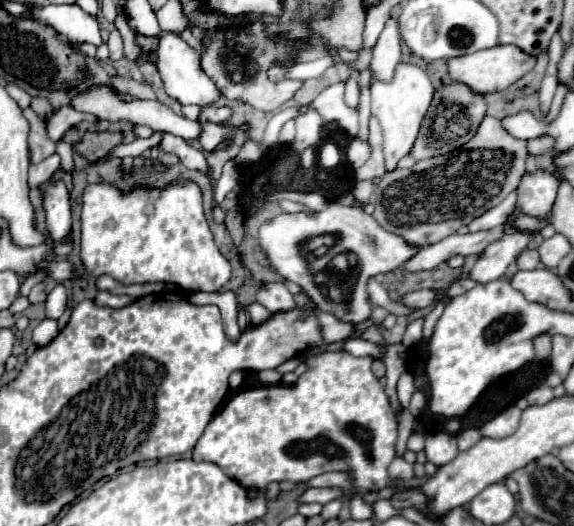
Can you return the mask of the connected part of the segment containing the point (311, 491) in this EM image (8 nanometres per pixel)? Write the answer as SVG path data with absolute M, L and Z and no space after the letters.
M306 488L300 496L298 496L298 502L300 504L306 504L306 502L320 502L320 504L326 504L334 498L340 498L342 492L338 488Z

